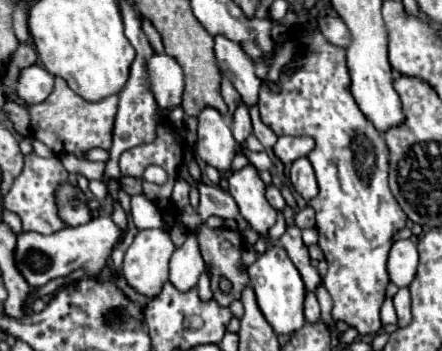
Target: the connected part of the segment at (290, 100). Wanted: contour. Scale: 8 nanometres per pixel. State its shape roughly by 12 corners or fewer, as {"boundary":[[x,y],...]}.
{"boundary":[[345,48],[263,80],[261,122],[311,136],[309,202],[333,320],[377,334],[407,222],[389,148],[349,92]]}

